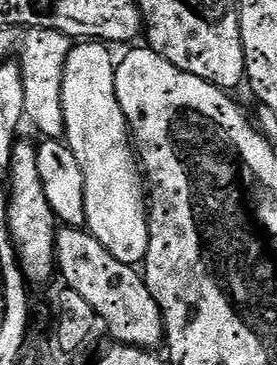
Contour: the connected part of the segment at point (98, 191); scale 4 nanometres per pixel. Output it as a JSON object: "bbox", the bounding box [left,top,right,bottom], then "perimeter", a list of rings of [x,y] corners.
{"bbox":[63,40,149,267],"perimeter":[[[81,40],[70,49],[63,72],[63,118],[65,120],[64,141],[79,160],[83,168],[83,192],[85,193],[85,226],[90,234],[123,264],[140,267],[147,256],[149,243],[149,212],[147,190],[143,185],[143,171],[131,141],[129,125],[119,108],[115,96],[115,57],[103,42]]]}

